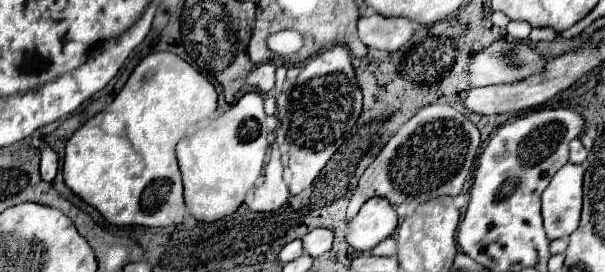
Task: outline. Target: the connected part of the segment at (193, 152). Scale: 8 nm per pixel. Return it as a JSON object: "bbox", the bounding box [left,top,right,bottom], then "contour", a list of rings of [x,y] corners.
{"bbox":[176,92,268,222],"contour":[[[250,92],[206,128],[200,128],[178,142],[176,156],[184,180],[184,202],[196,220],[216,222],[238,210],[246,192],[254,188],[254,182],[262,172],[268,146],[266,134],[268,126],[262,96]]]}

